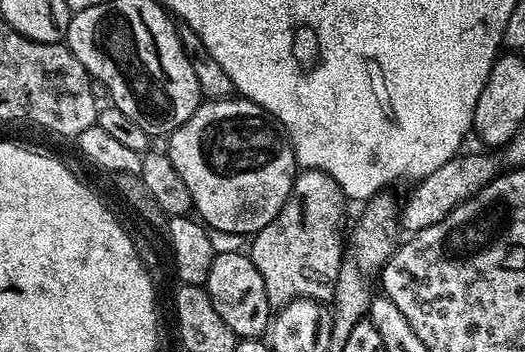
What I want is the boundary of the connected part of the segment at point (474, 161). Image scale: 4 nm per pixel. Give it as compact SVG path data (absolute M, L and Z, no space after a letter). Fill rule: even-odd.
M489 150L481 151L485 152L473 152L470 156L465 156L466 154L453 156L447 162L443 162L439 170L420 177L416 181L417 189L406 204L404 201L403 209L399 214L402 227L404 231L405 228L407 230L406 233L412 234L427 226L435 226L443 222L443 218L451 215L460 204L467 202L475 194L479 194L479 190L483 190L495 177L501 175L503 165L497 154Z

